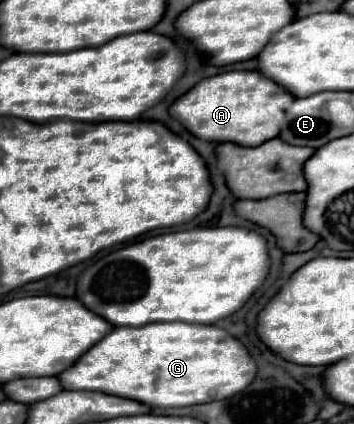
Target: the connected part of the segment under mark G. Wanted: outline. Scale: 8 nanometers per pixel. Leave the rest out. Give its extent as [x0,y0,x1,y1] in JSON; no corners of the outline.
[59,323,257,407]

